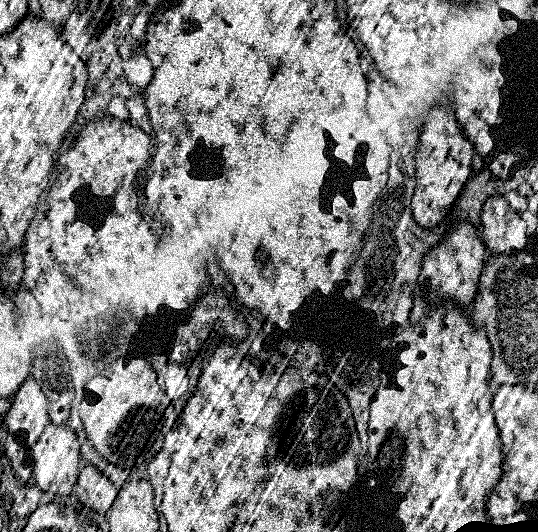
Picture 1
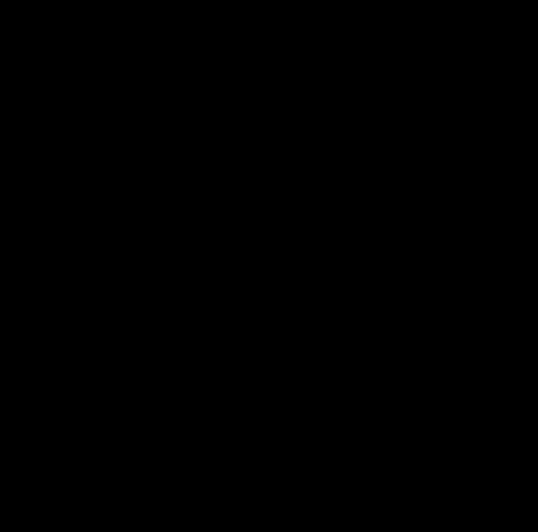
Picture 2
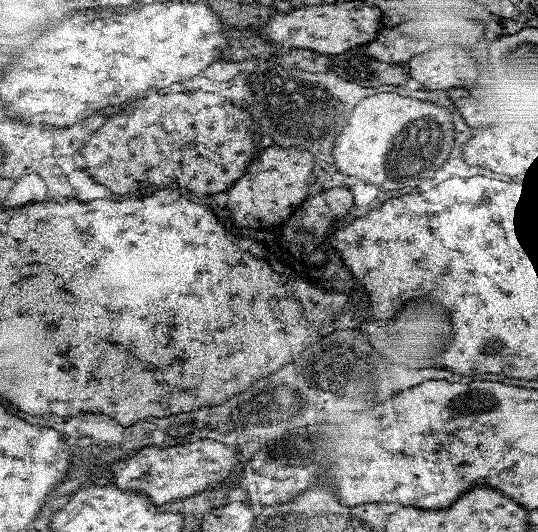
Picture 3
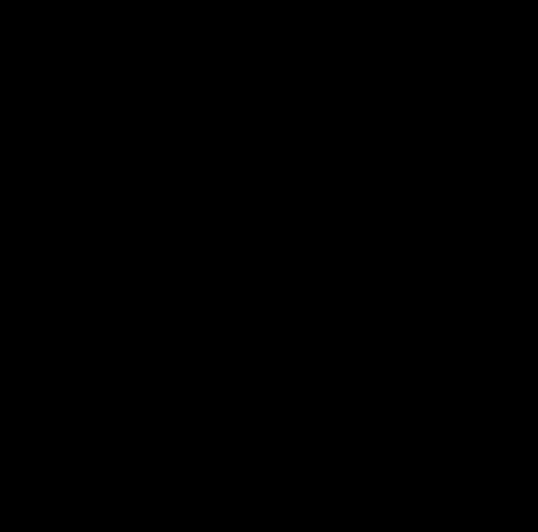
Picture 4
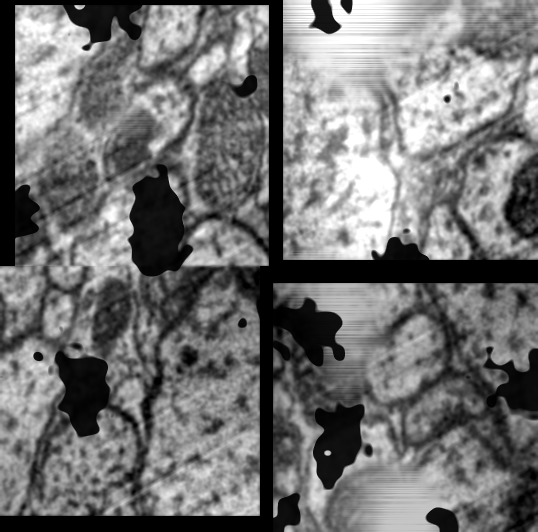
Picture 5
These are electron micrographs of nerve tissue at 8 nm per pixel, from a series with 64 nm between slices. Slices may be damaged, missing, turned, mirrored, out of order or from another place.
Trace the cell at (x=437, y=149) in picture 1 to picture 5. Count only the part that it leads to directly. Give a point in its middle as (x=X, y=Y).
(x=171, y=20)

